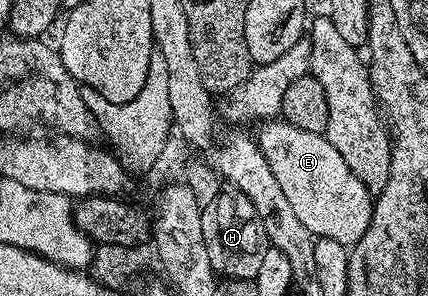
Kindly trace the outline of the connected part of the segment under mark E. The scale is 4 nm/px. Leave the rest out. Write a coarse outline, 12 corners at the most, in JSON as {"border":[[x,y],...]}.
{"border":[[282,121],[257,142],[312,236],[354,245],[373,195],[326,134]]}

